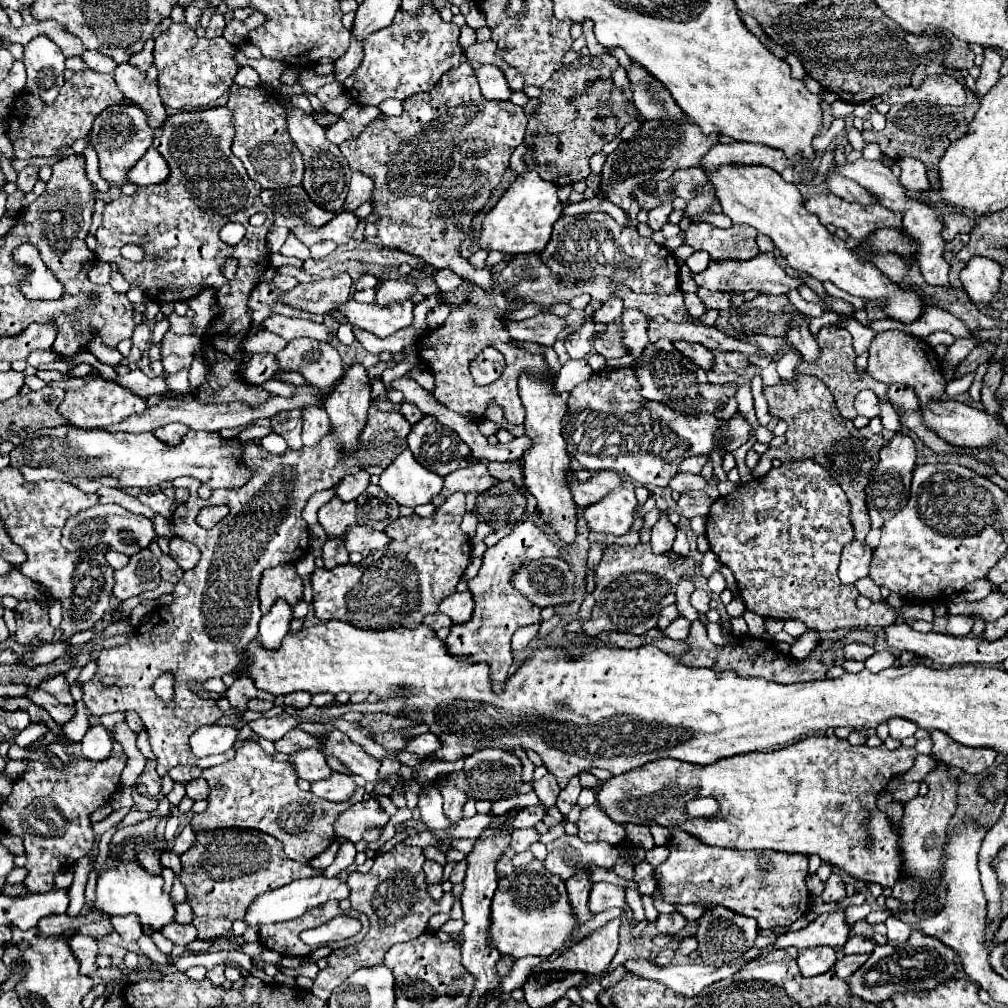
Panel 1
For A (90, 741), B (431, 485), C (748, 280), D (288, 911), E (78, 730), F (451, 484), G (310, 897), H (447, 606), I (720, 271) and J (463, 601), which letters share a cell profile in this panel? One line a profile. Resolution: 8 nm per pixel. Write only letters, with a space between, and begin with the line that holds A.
A
B
C I
D G
E
F
H J

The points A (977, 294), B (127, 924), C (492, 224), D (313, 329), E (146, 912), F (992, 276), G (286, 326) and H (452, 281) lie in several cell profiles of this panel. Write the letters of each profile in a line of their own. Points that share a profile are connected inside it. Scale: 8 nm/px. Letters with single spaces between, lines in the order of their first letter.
A F
B
C
D G
E
H

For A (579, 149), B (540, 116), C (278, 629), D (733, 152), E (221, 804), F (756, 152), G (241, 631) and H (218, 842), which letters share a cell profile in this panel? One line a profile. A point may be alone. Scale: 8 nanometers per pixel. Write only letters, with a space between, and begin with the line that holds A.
A B
C
D F
E
G
H

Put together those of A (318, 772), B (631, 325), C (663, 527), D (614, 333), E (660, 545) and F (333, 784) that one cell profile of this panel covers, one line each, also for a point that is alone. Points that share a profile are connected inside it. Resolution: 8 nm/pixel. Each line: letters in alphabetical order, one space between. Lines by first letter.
A
B
C E
D
F

